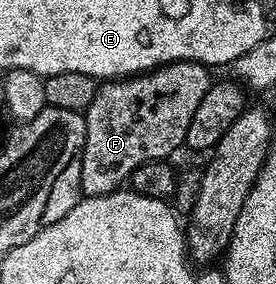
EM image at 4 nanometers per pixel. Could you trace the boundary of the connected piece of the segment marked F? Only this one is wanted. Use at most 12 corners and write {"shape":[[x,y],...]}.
{"shape":[[210,70],[109,79],[85,115],[81,192],[172,158]]}

